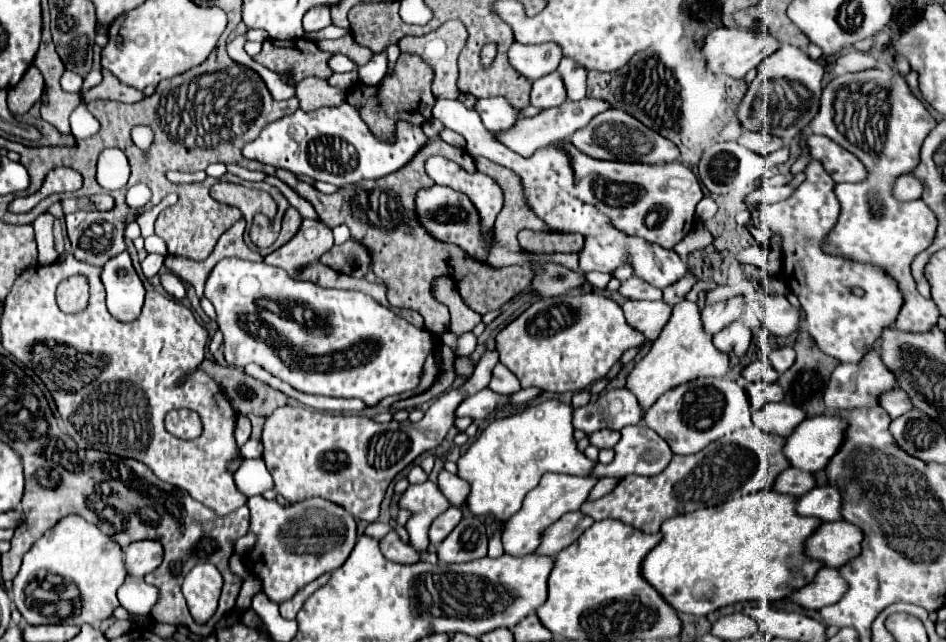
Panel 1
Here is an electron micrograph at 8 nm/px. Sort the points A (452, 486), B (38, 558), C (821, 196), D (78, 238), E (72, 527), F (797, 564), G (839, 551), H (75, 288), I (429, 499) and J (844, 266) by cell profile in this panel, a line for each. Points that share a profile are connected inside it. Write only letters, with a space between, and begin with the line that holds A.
A
B E
C J
D
F
G
H
I

